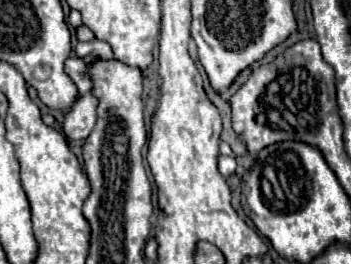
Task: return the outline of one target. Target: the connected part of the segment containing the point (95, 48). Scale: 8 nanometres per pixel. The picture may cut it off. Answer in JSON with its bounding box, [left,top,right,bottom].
[92,40,112,60]

